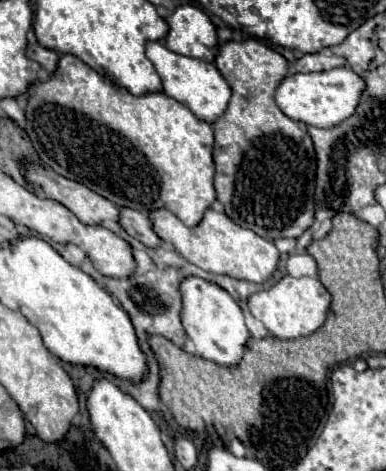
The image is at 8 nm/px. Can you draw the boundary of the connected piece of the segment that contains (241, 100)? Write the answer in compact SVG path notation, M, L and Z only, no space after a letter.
M249 38L249 40L241 40L241 42L235 42L235 40L229 40L229 42L223 42L223 44L219 44L219 52L217 52L217 56L215 56L215 62L213 62L215 66L217 66L217 70L221 72L221 76L227 80L227 84L231 86L231 90L233 90L233 96L231 96L231 100L229 100L229 106L227 106L227 110L225 110L225 114L223 116L219 116L211 126L213 126L213 132L215 132L215 144L213 144L213 162L215 162L215 192L217 192L217 200L225 206L223 210L225 210L225 214L235 222L235 224L239 224L241 228L249 228L249 230L253 230L257 236L261 236L261 238L269 238L269 240L277 240L277 238L297 238L297 236L301 236L311 224L313 224L313 186L315 186L315 150L313 150L313 142L311 142L311 138L309 138L309 134L297 124L297 122L293 122L291 118L287 118L279 108L277 108L277 104L275 104L275 98L273 98L273 94L275 94L275 88L277 88L277 84L287 76L287 72L289 72L289 68L287 68L287 60L279 54L279 52L275 52L275 50L271 50L269 46L265 46L265 44L261 44L259 40L255 40L255 38Z

